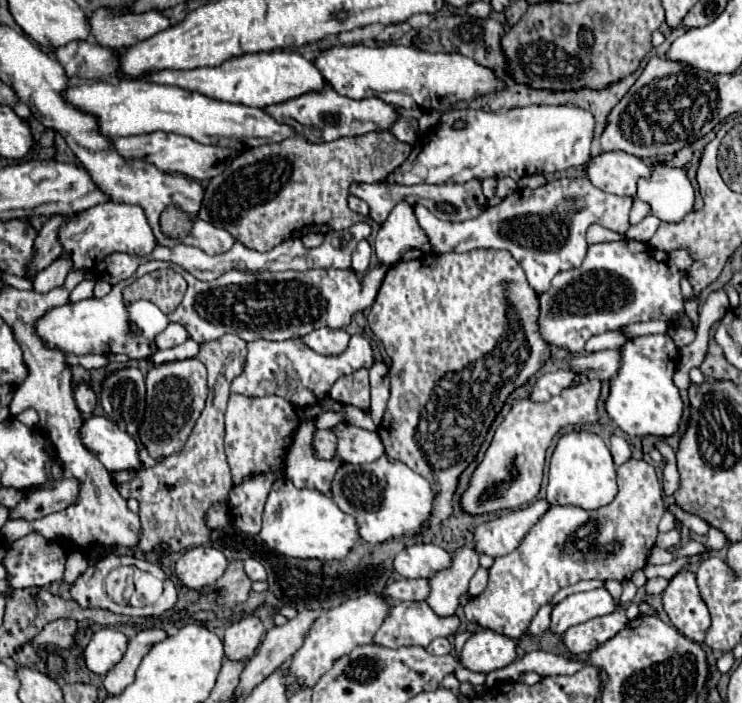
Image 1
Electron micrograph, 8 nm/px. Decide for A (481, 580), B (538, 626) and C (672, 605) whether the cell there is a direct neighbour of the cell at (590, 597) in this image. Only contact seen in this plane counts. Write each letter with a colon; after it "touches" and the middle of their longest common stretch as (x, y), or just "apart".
A: apart
B: touches (550, 617)
C: apart

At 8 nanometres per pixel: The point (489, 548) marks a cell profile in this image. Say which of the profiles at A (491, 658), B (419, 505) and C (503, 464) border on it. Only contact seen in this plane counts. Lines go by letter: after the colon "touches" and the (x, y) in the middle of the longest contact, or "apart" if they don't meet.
A: apart
B: apart
C: touches (522, 506)

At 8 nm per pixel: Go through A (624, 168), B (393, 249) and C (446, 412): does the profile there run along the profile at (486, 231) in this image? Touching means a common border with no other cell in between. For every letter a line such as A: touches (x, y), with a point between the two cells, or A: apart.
A: touches (602, 189)
B: touches (423, 231)
C: touches (478, 249)

